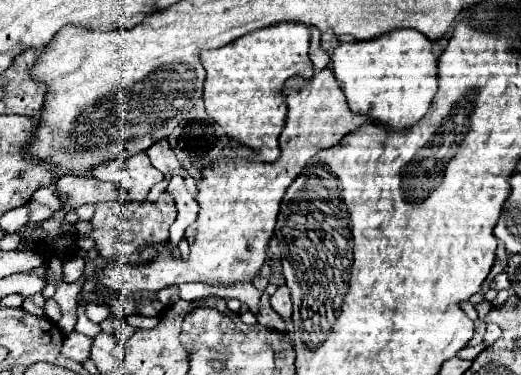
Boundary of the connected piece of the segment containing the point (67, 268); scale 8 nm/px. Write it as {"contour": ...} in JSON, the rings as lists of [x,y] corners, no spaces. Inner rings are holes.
{"contour":[[[77,255],[71,259],[65,259],[65,263],[63,263],[65,281],[77,281],[81,275],[83,275],[83,259]]]}

